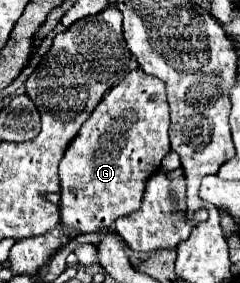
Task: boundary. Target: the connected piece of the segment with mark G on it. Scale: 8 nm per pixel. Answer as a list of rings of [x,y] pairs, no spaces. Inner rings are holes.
[[[141,68],[131,70],[121,84],[117,84],[103,96],[103,100],[97,104],[89,120],[81,126],[77,136],[71,140],[63,160],[59,162],[59,224],[71,232],[101,232],[111,228],[117,218],[135,212],[141,206],[145,180],[159,170],[163,156],[171,150],[167,130],[169,106],[165,84],[159,78],[145,74]]]

